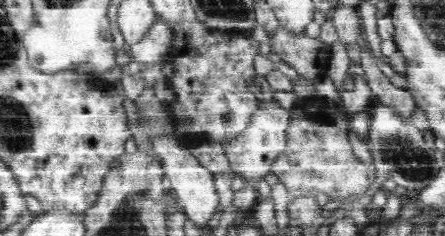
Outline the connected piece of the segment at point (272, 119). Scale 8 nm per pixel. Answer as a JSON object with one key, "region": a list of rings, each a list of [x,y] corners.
{"region":[[[275,100],[269,103],[261,102],[260,108],[252,118],[252,126],[246,129],[239,139],[225,151],[232,170],[247,179],[247,183],[240,190],[233,193],[231,204],[238,209],[246,210],[250,204],[257,202],[257,183],[260,178],[271,177],[271,166],[274,159],[280,156],[286,148],[286,129],[289,126],[290,112],[282,108]]]}

